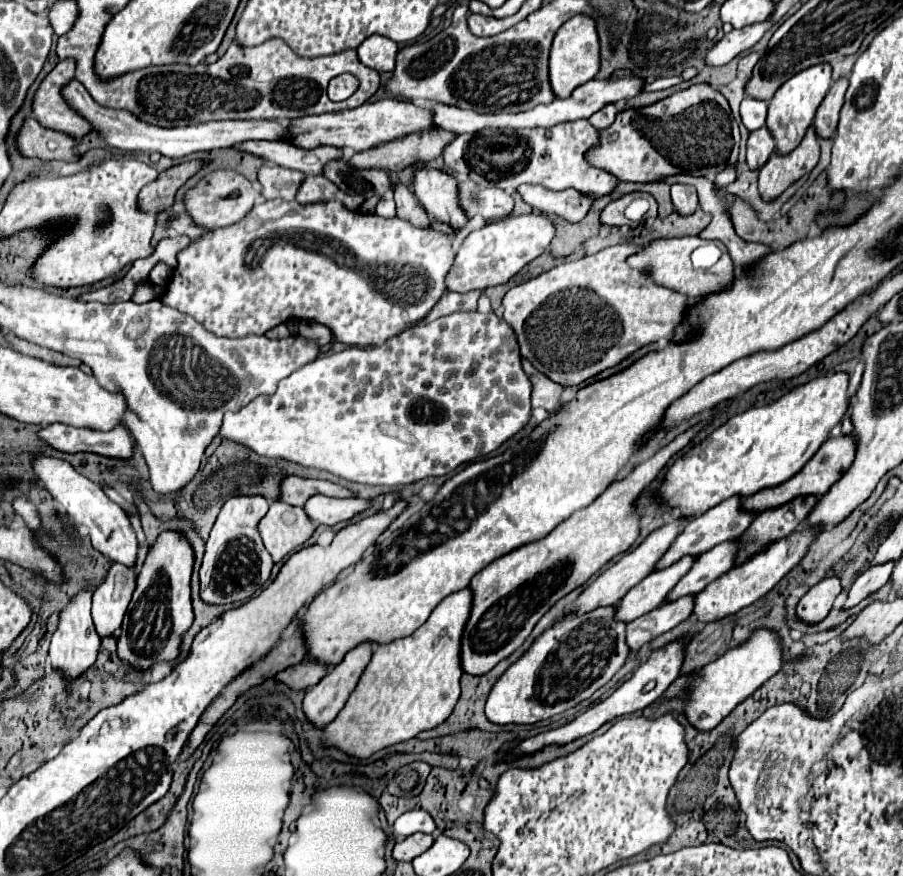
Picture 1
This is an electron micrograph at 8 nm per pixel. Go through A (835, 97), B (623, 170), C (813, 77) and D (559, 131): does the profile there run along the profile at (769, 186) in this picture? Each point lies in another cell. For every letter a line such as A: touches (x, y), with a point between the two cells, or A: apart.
A: touches (815, 132)
B: apart
C: touches (796, 146)
D: apart

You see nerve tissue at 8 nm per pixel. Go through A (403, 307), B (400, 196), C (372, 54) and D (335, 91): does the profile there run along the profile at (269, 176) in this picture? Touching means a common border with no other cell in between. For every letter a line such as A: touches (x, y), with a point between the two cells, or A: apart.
A: touches (279, 198)
B: apart
C: apart
D: apart

